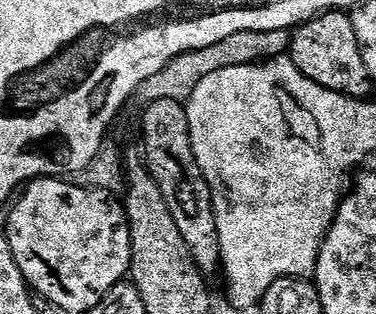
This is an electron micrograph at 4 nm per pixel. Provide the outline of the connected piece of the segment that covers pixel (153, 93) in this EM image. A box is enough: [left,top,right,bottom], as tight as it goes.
[135,30,291,106]

